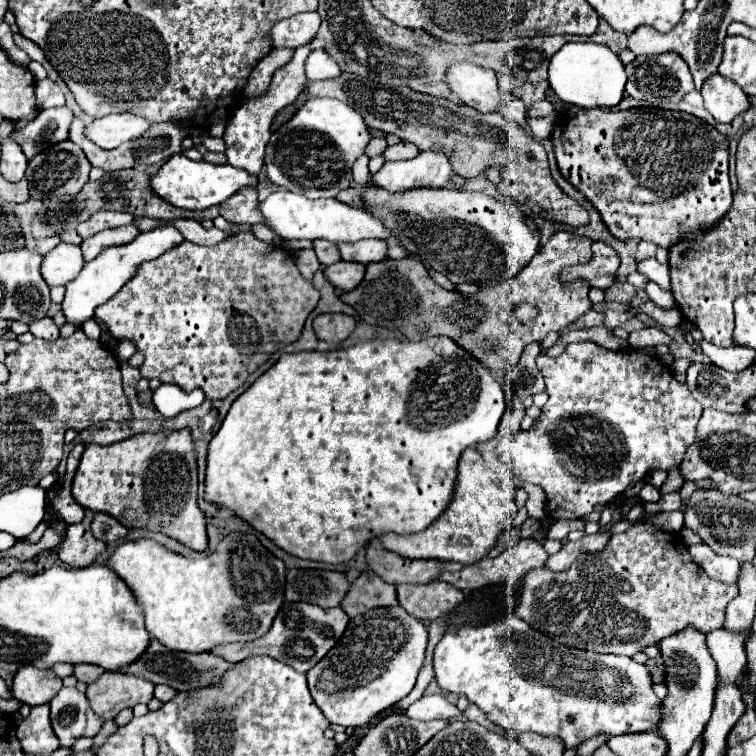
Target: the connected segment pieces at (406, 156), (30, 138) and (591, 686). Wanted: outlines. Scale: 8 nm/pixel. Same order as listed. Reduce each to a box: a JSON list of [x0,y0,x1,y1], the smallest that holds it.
[[384,142,420,160],[12,106,74,160],[434,616,662,748]]

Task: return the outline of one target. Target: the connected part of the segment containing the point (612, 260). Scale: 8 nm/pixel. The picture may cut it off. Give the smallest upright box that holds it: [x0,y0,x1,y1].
[562,242,620,288]

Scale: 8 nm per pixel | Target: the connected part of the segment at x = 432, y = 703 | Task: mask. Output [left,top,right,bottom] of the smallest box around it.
[406,694,464,720]

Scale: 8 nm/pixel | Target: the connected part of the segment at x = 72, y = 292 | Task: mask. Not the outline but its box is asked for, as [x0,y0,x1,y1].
[62,226,182,324]

